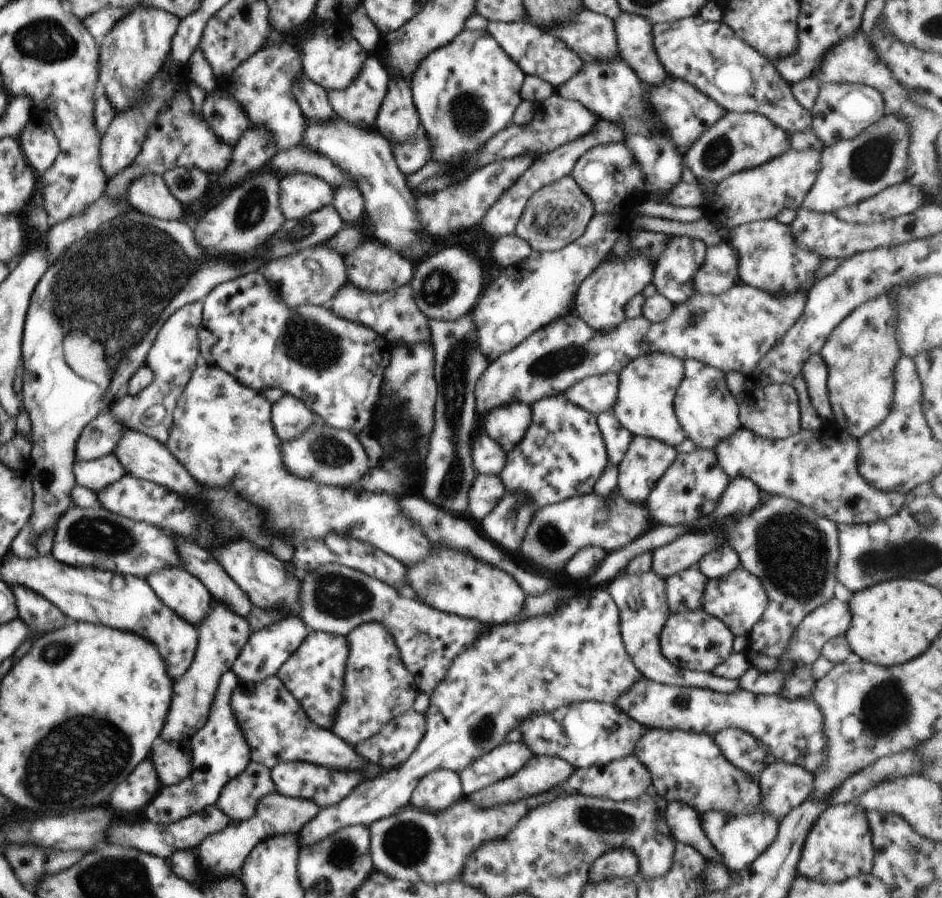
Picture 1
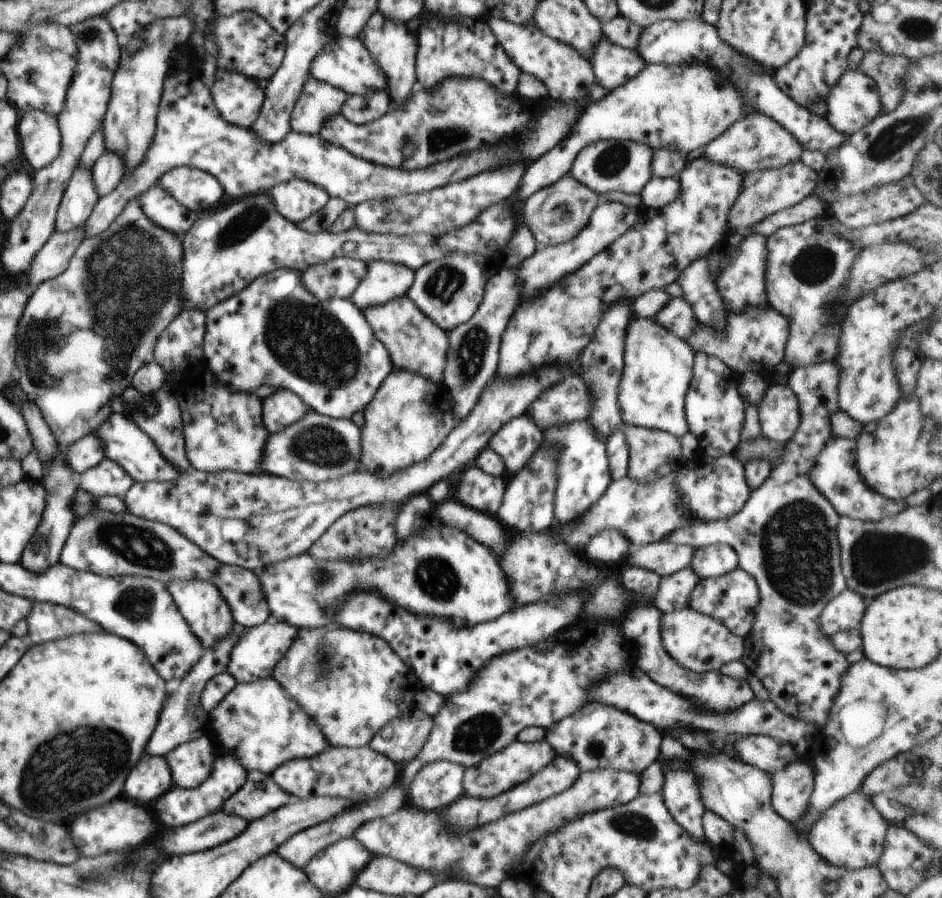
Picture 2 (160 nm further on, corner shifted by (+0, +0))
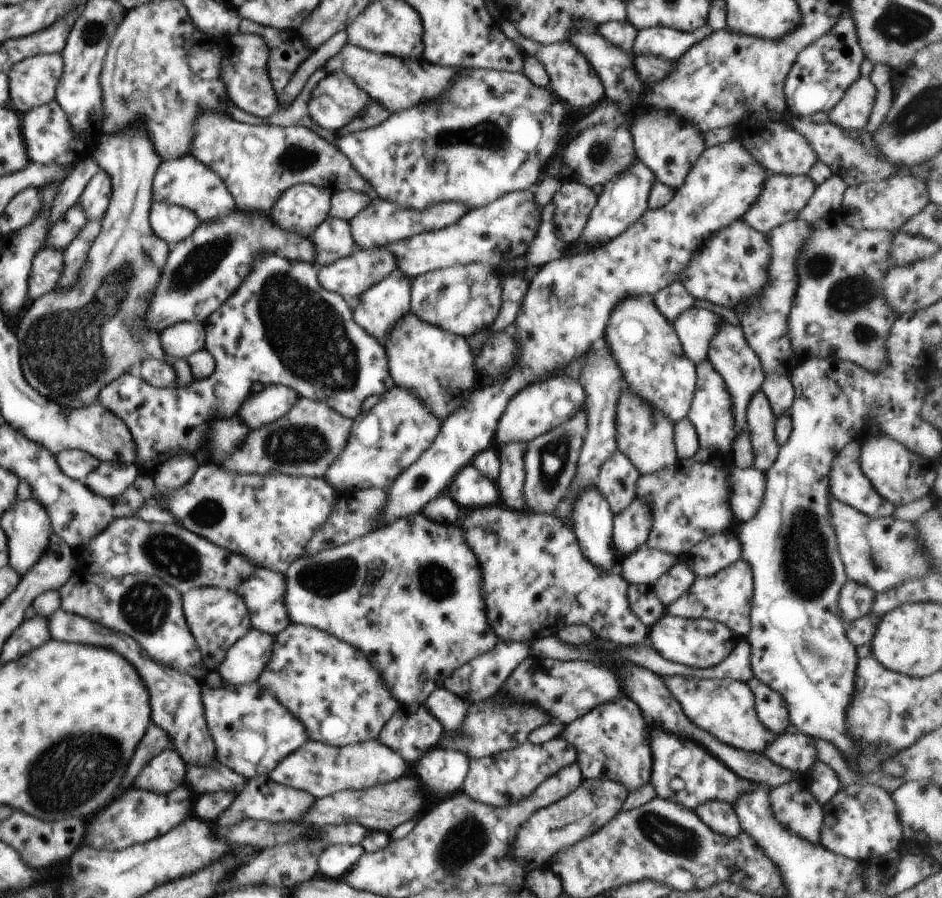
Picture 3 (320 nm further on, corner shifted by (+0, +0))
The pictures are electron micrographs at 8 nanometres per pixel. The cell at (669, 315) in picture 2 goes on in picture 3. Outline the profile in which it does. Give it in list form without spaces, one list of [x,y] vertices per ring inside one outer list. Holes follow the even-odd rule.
[[[692,307],[672,325],[684,354],[696,365],[708,360],[709,348],[721,329],[723,317],[706,308]]]

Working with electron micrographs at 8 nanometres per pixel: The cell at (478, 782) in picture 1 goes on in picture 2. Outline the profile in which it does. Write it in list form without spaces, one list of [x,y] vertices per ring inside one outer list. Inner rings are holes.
[[[544,739],[532,743],[512,742],[497,754],[484,758],[479,764],[465,768],[464,779],[462,780],[463,794],[479,798],[498,796],[502,792],[511,790],[519,783],[529,780],[536,772],[540,772],[542,768],[548,766],[548,762],[552,762],[554,756],[557,756],[554,748],[547,744]],[[482,774],[489,774],[493,781],[487,785],[478,784],[477,780]]]

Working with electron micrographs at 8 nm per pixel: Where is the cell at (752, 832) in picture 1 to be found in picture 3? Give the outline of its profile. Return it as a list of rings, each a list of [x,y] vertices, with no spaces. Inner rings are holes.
[[[711,800],[699,804],[694,811],[713,831],[727,837],[734,837],[740,832],[741,824],[732,810],[732,804]]]

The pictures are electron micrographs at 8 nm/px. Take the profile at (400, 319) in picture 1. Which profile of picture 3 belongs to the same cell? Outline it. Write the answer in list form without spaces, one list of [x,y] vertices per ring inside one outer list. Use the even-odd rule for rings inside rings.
[[[412,312],[395,326],[382,344],[394,384],[418,397],[438,420],[446,420],[462,406],[462,396],[470,396],[474,390],[474,358],[467,338],[425,323]]]

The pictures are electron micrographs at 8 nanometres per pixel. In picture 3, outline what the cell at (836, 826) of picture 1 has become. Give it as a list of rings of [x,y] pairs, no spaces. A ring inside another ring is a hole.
[[[874,784],[846,786],[828,803],[822,805],[821,844],[834,854],[864,863],[870,857],[887,855],[897,849],[903,838],[896,803],[886,789]]]

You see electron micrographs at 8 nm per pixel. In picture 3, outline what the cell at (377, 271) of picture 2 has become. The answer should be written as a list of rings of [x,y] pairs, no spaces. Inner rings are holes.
[[[400,270],[388,275],[382,282],[371,286],[359,296],[359,304],[353,310],[356,324],[359,324],[370,336],[380,344],[386,342],[395,324],[411,312],[411,282]]]

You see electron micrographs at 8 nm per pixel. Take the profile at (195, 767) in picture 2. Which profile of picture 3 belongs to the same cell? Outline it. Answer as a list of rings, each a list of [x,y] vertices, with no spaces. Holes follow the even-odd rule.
[[[215,760],[206,768],[187,764],[186,785],[193,794],[229,791],[240,795],[250,779]]]

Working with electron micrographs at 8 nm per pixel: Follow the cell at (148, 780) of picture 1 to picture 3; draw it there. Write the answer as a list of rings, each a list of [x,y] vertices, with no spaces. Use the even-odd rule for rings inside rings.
[[[166,750],[142,768],[135,778],[134,787],[166,794],[177,786],[186,784],[186,773],[187,764],[182,762],[178,752]]]

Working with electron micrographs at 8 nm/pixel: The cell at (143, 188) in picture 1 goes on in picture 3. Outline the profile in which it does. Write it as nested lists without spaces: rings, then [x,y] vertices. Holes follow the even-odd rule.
[[[153,201],[149,223],[152,230],[170,247],[189,238],[201,223],[200,219],[187,208]]]

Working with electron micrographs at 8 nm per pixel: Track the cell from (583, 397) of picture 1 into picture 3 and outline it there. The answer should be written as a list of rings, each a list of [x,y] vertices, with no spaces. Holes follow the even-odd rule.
[[[569,377],[548,378],[518,392],[504,409],[493,438],[495,447],[512,443],[527,443],[546,434],[574,416],[585,404],[585,390],[581,382]]]

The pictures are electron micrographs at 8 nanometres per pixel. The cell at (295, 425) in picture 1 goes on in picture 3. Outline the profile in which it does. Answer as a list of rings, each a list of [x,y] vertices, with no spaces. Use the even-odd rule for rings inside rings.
[[[268,385],[258,394],[248,396],[237,416],[249,429],[256,430],[284,416],[297,398],[297,392],[287,386]]]

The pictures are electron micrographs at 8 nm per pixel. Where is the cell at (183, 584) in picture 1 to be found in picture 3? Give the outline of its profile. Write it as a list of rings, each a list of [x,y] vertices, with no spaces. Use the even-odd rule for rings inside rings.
[[[200,587],[181,595],[183,611],[188,628],[196,639],[204,666],[208,673],[218,670],[227,655],[227,650],[248,631],[254,629],[245,598],[237,591],[218,587]]]

